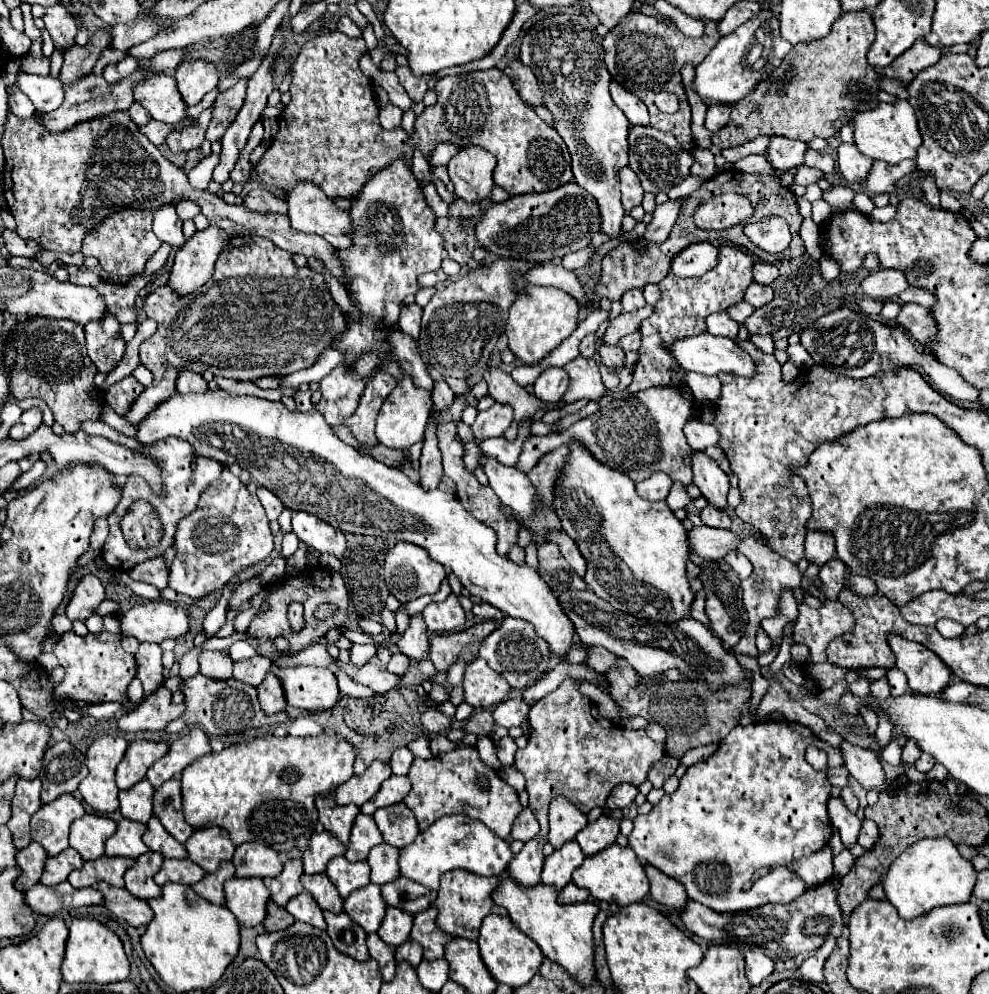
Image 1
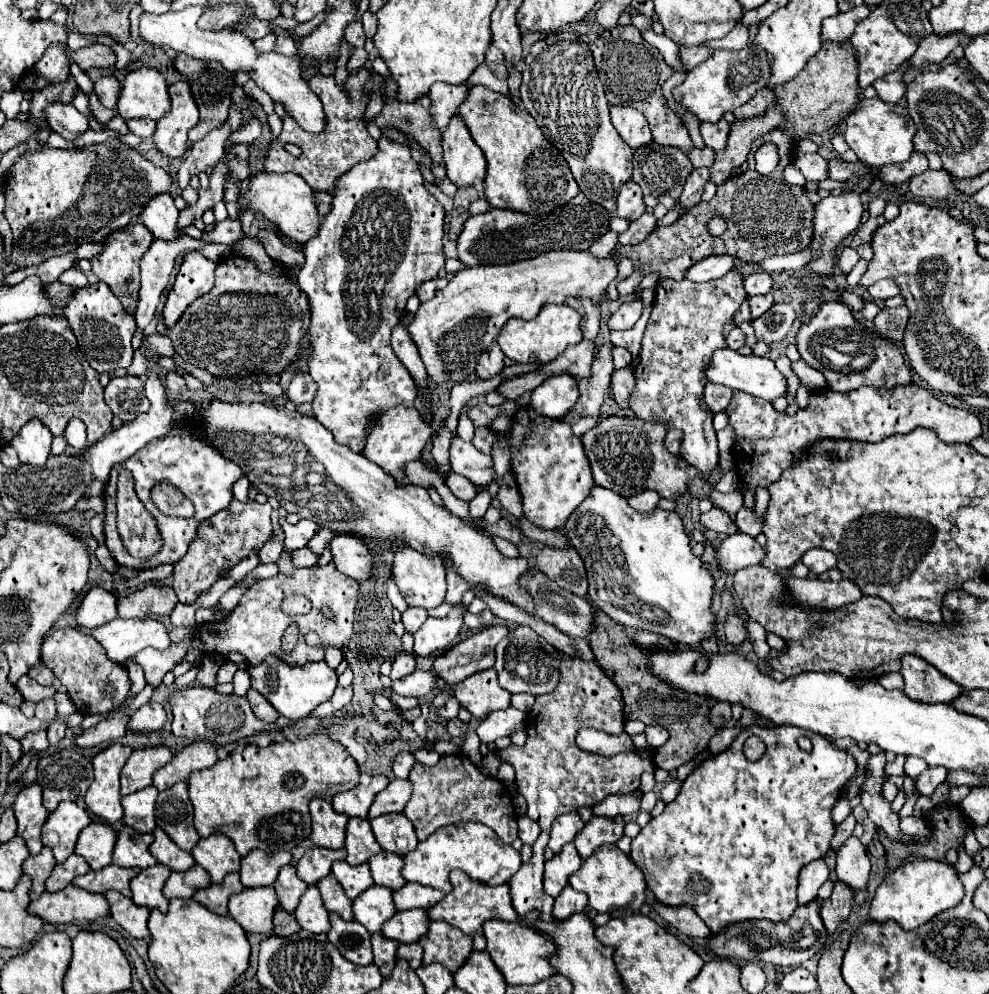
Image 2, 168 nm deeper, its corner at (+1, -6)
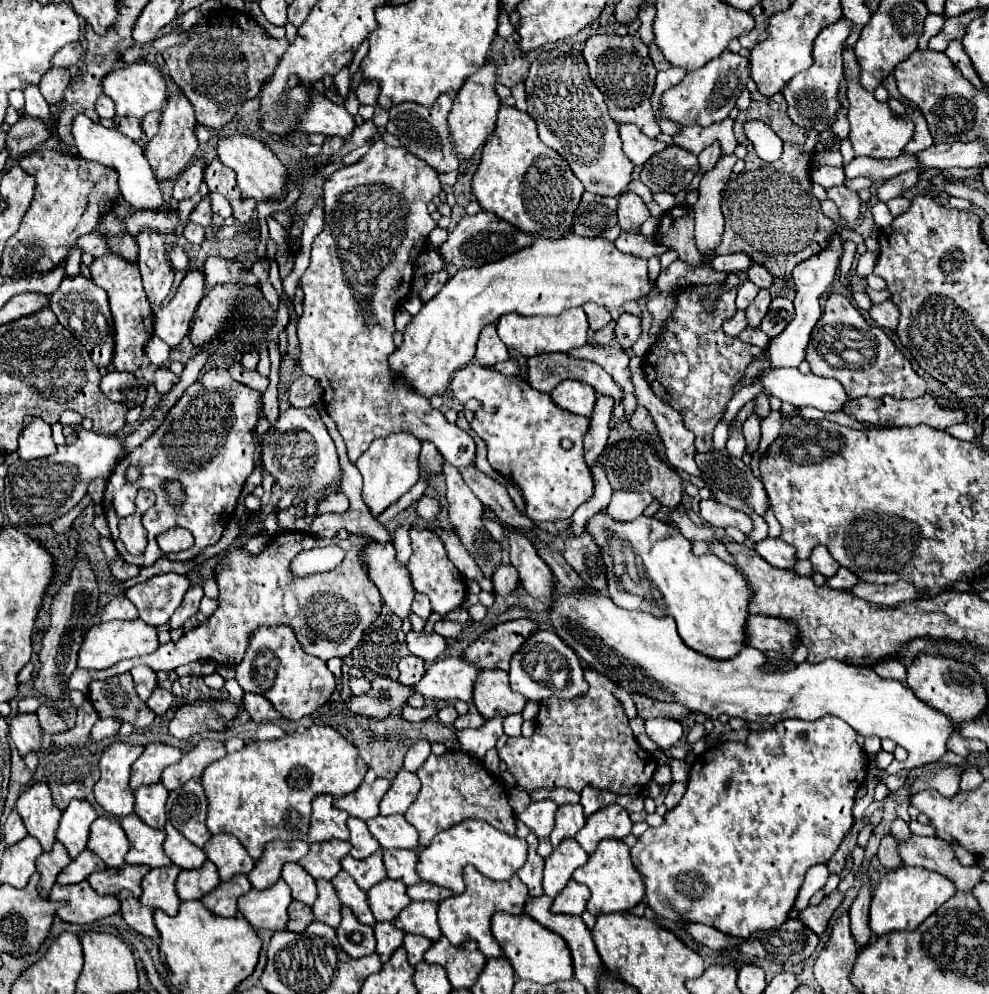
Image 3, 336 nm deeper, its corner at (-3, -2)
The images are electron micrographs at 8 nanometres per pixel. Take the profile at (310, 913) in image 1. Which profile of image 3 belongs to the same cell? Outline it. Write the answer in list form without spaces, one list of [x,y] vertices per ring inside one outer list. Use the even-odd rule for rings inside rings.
[[[318,880],[316,886],[318,886],[318,900],[312,906],[314,918],[318,922],[324,922],[324,924],[332,926],[332,928],[338,928],[338,924],[342,920],[342,916],[340,916],[342,902],[340,902],[336,890],[332,888],[332,882]]]

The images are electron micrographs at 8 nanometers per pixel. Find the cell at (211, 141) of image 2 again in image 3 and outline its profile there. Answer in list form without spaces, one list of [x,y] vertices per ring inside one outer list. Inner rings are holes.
[[[196,160],[196,162],[192,162],[192,166],[188,166],[188,168],[180,174],[180,178],[176,180],[174,200],[182,202],[182,200],[192,198],[192,196],[198,192],[200,184],[202,184],[202,178],[204,178],[204,164],[202,164],[202,160]]]

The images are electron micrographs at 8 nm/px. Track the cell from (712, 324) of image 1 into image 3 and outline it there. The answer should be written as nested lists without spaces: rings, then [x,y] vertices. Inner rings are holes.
[[[746,328],[740,334],[740,340],[746,342],[746,344],[752,344],[752,346],[758,346],[762,350],[766,350],[768,348],[768,342],[770,342],[770,338],[762,330],[758,330],[758,328]]]

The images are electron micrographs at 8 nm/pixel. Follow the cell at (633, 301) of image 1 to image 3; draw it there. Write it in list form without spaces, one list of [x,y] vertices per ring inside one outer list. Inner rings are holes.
[[[620,314],[618,322],[616,322],[616,340],[618,344],[628,350],[634,346],[634,342],[642,336],[642,324],[636,316],[632,314]]]

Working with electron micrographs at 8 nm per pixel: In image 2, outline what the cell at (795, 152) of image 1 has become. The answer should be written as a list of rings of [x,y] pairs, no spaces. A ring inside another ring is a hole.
[[[796,152],[794,160],[790,160],[790,164],[794,168],[798,168],[806,180],[824,180],[828,178],[826,176],[826,160],[820,156],[820,154],[802,154],[802,152]]]

